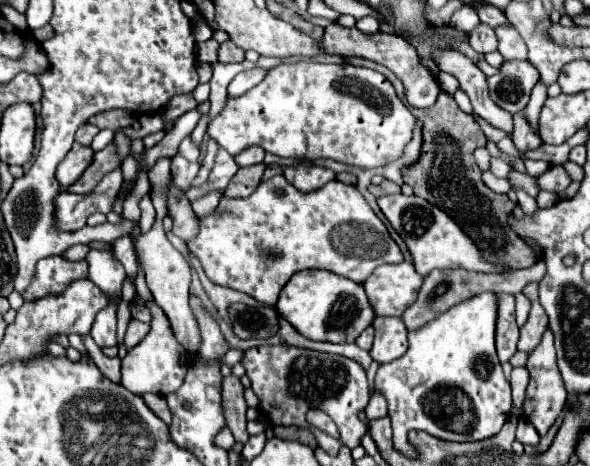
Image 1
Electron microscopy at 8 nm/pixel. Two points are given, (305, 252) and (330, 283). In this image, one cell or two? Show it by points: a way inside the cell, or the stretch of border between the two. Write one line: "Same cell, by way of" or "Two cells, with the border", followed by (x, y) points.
Two cells, with the border (274, 306), (278, 301), (282, 288), (296, 272), (311, 269), (327, 270), (328, 272), (338, 274), (338, 276), (348, 278), (352, 282), (362, 284)

